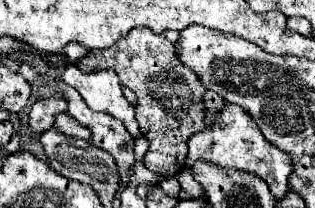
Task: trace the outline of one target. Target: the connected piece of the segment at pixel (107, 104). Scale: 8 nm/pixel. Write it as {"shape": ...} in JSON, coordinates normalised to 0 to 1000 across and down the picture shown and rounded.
{"shape":[[[219,303],[206,322],[197,380],[257,447],[257,466],[295,534],[352,543],[359,563],[390,582],[390,601],[422,659],[448,649],[429,572],[429,514],[397,476],[365,341],[333,332],[333,341],[276,361],[238,303]]]}

